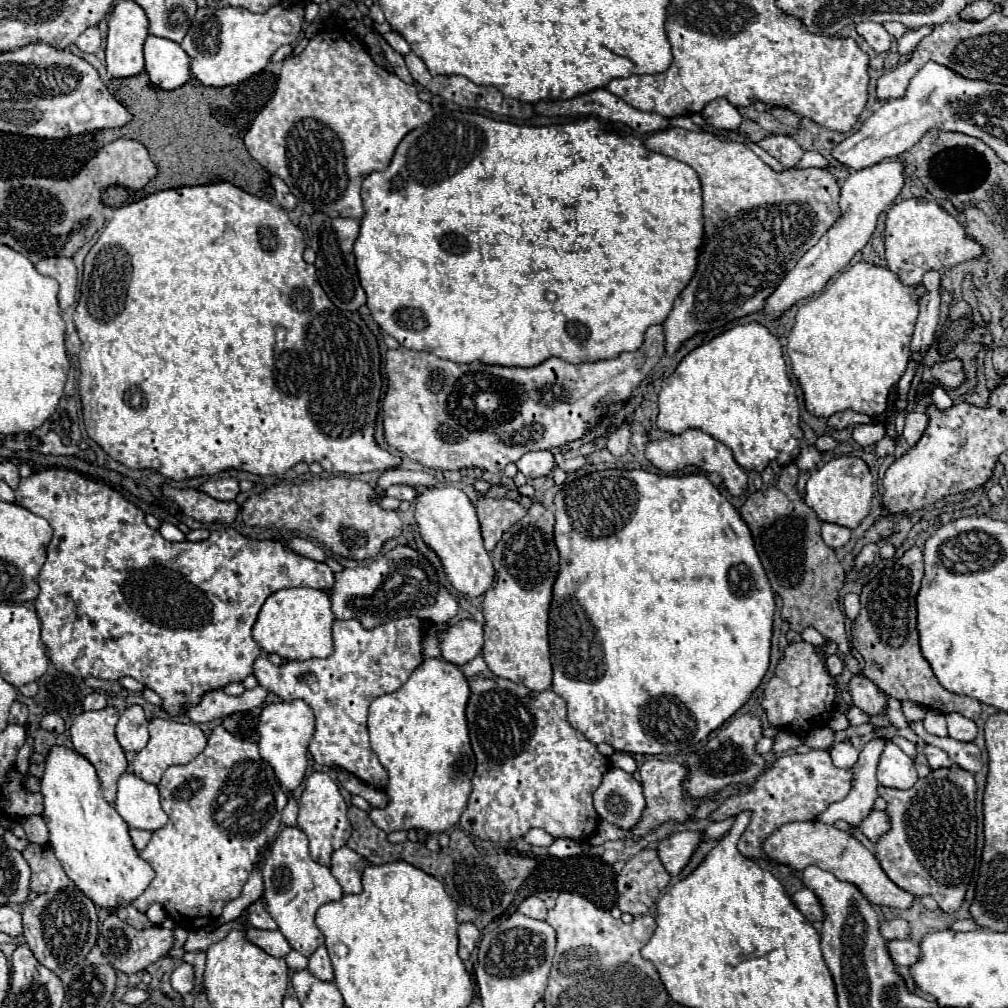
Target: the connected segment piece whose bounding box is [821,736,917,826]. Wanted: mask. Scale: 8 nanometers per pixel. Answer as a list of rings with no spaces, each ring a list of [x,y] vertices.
[[[875,736],[873,740],[865,742],[863,750],[859,752],[859,760],[853,766],[853,786],[851,792],[845,800],[831,804],[821,816],[837,816],[851,826],[857,826],[867,814],[873,810],[873,802],[877,798],[877,762],[883,752],[883,748],[893,742],[893,744],[903,744],[903,750],[907,750],[907,756],[915,758],[917,756],[917,746],[911,744],[909,740],[901,736],[893,736],[893,740],[885,740]]]

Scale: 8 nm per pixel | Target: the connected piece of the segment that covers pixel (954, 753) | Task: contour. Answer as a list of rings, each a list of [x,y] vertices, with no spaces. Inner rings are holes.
[[[911,724],[911,728],[915,730],[917,736],[921,736],[925,742],[933,744],[933,746],[939,746],[941,750],[945,750],[949,754],[949,758],[961,766],[963,770],[975,774],[981,770],[983,762],[981,762],[981,750],[975,746],[975,742],[961,742],[961,740],[953,740],[949,736],[945,738],[939,738],[939,736],[931,736],[925,732],[923,724]]]

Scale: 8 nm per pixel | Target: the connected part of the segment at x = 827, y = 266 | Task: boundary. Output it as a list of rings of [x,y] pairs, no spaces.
[[[889,158],[889,160],[873,164],[865,170],[853,170],[849,174],[849,178],[841,186],[841,200],[839,200],[841,218],[827,230],[827,234],[819,240],[819,244],[815,244],[809,252],[803,254],[803,258],[795,264],[795,268],[785,276],[785,280],[775,288],[775,292],[765,300],[763,314],[769,320],[779,318],[795,302],[821,292],[827,286],[829,278],[835,276],[837,272],[841,272],[849,264],[849,260],[855,256],[855,252],[859,252],[869,242],[869,238],[877,226],[879,214],[887,206],[893,204],[893,200],[899,196],[903,184],[905,184],[903,172],[905,172],[905,162],[901,162],[899,158]]]

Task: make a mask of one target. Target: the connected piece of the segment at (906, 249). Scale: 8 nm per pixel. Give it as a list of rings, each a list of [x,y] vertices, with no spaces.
[[[909,198],[901,204],[891,206],[887,214],[885,250],[889,270],[895,272],[905,286],[917,288],[927,270],[953,268],[957,264],[981,256],[985,248],[977,240],[969,238],[965,226],[957,222],[949,212],[945,212],[935,200]]]

